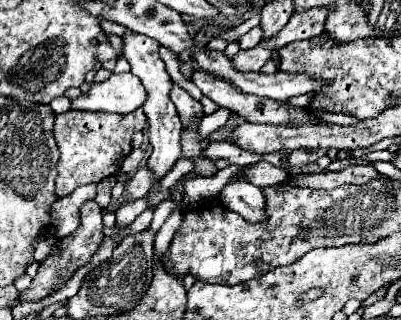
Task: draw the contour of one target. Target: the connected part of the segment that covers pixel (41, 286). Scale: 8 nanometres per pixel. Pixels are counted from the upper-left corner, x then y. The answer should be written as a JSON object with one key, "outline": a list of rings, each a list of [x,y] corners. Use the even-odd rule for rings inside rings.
{"outline":[[[88,201],[82,205],[80,209],[80,227],[76,229],[76,233],[64,237],[62,241],[56,243],[54,251],[60,249],[60,253],[50,253],[42,263],[40,263],[40,269],[38,269],[38,275],[32,279],[32,285],[26,293],[20,295],[20,301],[40,301],[44,297],[48,297],[54,289],[60,289],[80,267],[84,267],[86,263],[90,263],[90,259],[94,257],[94,253],[100,249],[102,241],[104,241],[104,233],[102,233],[104,225],[102,225],[102,209],[94,203],[94,201]]]}

